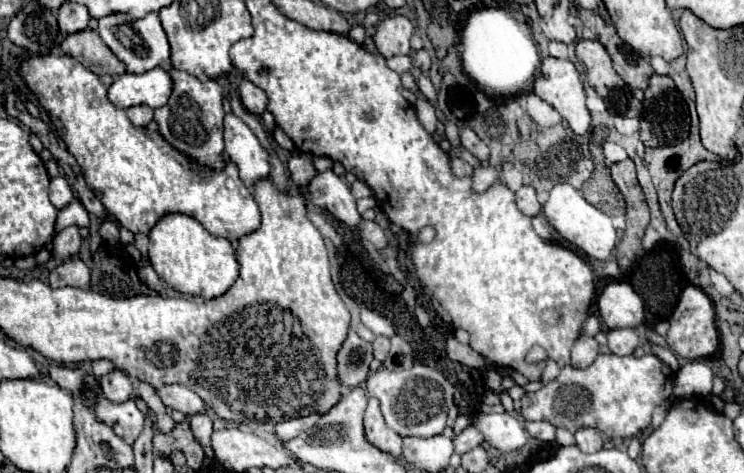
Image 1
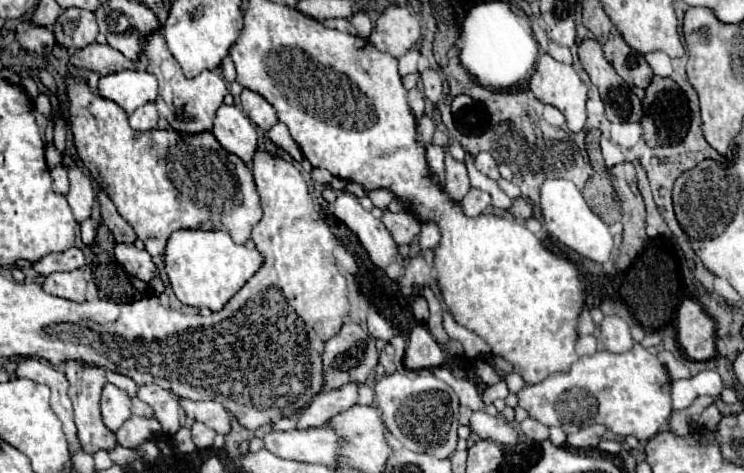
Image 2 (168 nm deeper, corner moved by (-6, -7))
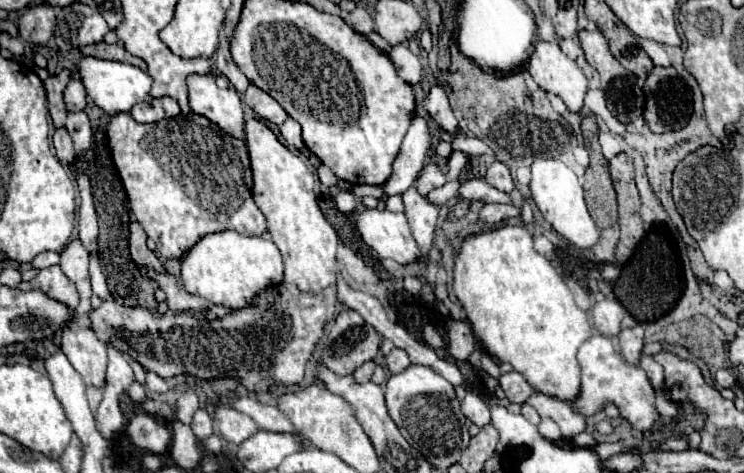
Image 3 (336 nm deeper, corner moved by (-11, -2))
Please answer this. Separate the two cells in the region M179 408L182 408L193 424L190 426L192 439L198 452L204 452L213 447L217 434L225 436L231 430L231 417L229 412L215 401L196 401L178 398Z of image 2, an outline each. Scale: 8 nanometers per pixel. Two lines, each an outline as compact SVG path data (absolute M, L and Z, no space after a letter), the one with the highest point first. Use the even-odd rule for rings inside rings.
M178 398L179 408L192 422L201 422L213 429L217 434L225 436L231 430L231 417L229 412L215 401L196 401L186 398Z
M198 421L193 422L190 428L192 439L194 440L198 452L201 452L202 449L205 449L204 452L209 451L210 448L213 447L217 432Z

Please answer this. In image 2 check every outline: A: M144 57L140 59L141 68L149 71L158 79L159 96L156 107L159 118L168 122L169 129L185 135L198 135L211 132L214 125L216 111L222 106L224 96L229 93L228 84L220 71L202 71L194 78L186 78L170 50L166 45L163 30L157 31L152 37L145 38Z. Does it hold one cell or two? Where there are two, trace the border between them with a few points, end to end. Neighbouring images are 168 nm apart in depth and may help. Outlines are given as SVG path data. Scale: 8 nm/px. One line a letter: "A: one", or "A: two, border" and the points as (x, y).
A: one

